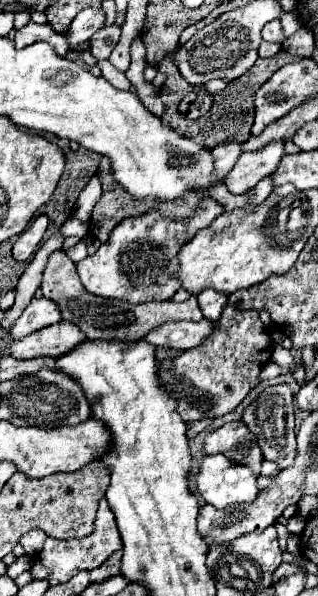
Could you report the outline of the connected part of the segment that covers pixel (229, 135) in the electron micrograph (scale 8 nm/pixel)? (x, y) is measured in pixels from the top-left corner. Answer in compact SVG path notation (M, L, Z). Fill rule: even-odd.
M280 50L276 56L272 58L258 58L258 62L246 72L242 74L240 80L234 80L226 86L226 90L214 94L212 98L212 108L198 120L188 120L186 116L182 116L178 112L178 104L182 102L182 98L186 98L190 92L192 92L192 86L182 78L182 74L178 72L178 68L174 66L170 54L166 60L160 62L158 70L164 72L168 78L166 78L166 84L160 88L160 96L164 100L164 114L162 118L174 128L178 130L182 136L188 136L192 140L196 140L200 146L206 146L206 148L214 148L222 142L246 142L252 134L250 134L250 128L252 128L252 120L254 120L254 92L258 90L258 86L262 86L262 82L266 82L278 68L286 66L288 62L294 62L298 58L290 56L288 52Z

